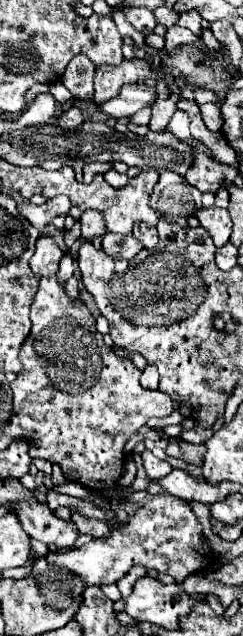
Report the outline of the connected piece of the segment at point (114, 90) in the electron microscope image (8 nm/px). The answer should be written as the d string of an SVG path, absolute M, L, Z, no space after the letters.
M144 58L124 60L118 66L98 66L94 74L94 102L104 104L120 94L124 84L138 84L150 74L150 64Z

